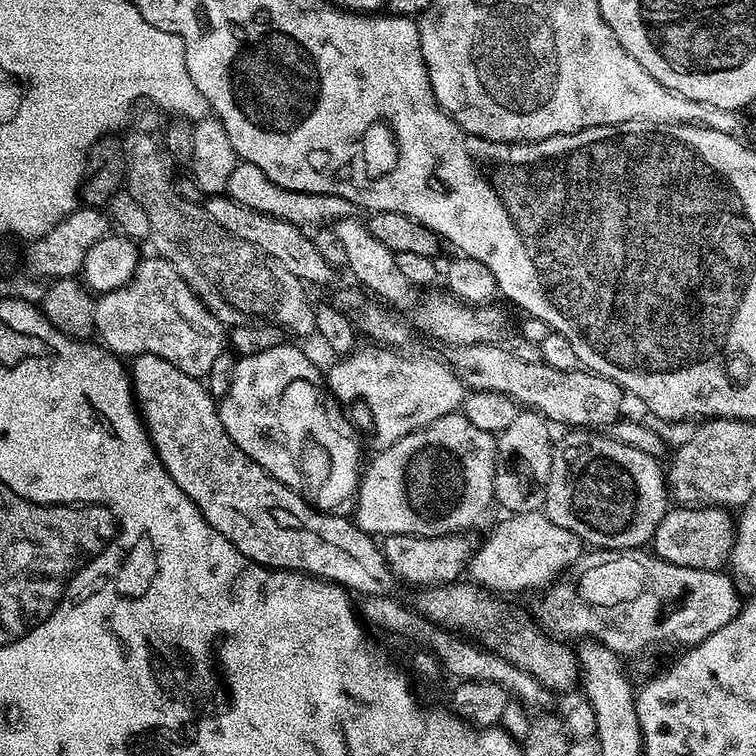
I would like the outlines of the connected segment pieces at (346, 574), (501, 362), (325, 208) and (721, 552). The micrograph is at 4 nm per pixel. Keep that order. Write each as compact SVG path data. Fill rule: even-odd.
M142 354L135 357L130 364L130 379L132 382L132 391L134 399L138 405L138 411L147 427L148 437L152 440L152 444L156 448L158 458L164 464L164 469L168 471L172 480L178 482L178 486L182 491L192 499L194 504L198 506L200 513L206 518L206 522L210 522L210 526L214 530L218 530L242 553L247 560L252 560L255 564L265 564L267 568L283 568L293 572L306 572L310 576L318 576L323 580L330 580L336 584L343 584L345 588L367 593L387 593L391 584L394 583L392 569L388 566L388 560L384 557L383 547L373 538L369 532L363 532L357 525L344 514L333 514L331 512L322 512L319 508L311 505L308 501L302 499L294 490L290 490L282 482L278 482L271 476L262 466L258 466L258 462L254 462L246 453L241 450L237 444L230 438L230 434L226 434L226 430L222 426L222 418L220 417L220 409L218 407L217 397L212 396L207 387L197 377L186 374L182 370L178 370L178 366L174 366L170 362L166 362L166 358L158 358L154 354Z
M503 343L494 344L460 344L452 352L450 359L451 371L459 376L465 389L473 392L504 392L509 398L516 401L517 405L528 410L535 410L548 419L553 425L570 424L576 430L596 430L601 426L610 425L621 419L620 407L624 404L626 393L620 385L615 384L610 378L599 376L596 372L587 370L558 370L549 364L524 362L516 356L511 347L503 348Z
M243 162L238 163L236 169L233 170L226 192L228 196L237 200L242 206L277 216L286 222L301 226L309 226L308 224L312 224L311 226L328 226L333 222L344 220L347 216L353 215L354 212L354 206L346 198L279 188L274 182L270 182L270 178L266 178L266 174L262 174L262 170L258 170L258 166Z
M672 506L668 508L665 516L658 522L656 533L651 538L651 551L666 562L674 562L674 566L690 566L698 570L723 569L729 563L732 544L736 541L736 524L733 513L729 509L719 506L692 507L696 506Z

